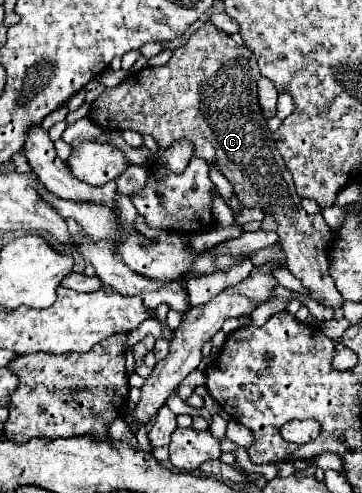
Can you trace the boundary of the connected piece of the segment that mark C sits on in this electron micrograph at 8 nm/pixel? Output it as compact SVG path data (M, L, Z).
M206 22L206 26L202 26L198 32L190 36L188 44L174 50L166 66L146 66L130 74L120 86L104 90L92 102L88 118L102 130L136 130L140 134L150 134L160 148L170 148L174 140L188 138L196 148L194 156L200 156L210 164L218 162L220 172L228 178L244 208L260 208L262 212L272 214L272 218L278 224L278 236L282 236L282 248L286 254L288 270L296 278L300 278L302 284L310 290L310 298L336 310L342 306L342 296L328 274L326 260L326 248L334 242L334 236L330 232L330 226L326 226L322 214L308 216L300 208L300 196L294 190L292 176L284 166L280 152L274 148L274 140L270 140L272 132L266 128L266 118L258 108L258 78L260 70L254 60L254 54L248 48L238 46L228 34L218 32L212 22Z

